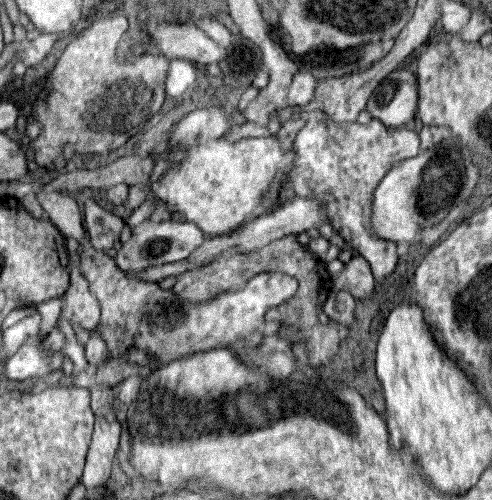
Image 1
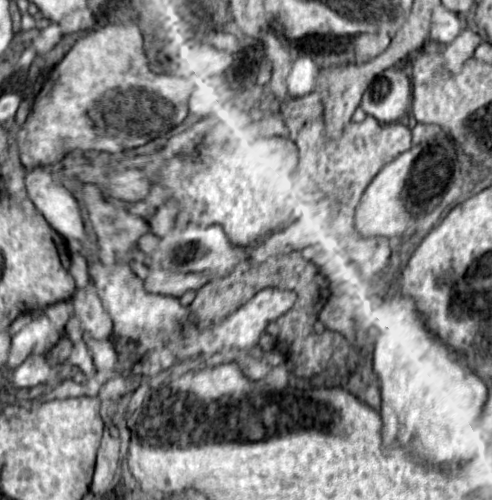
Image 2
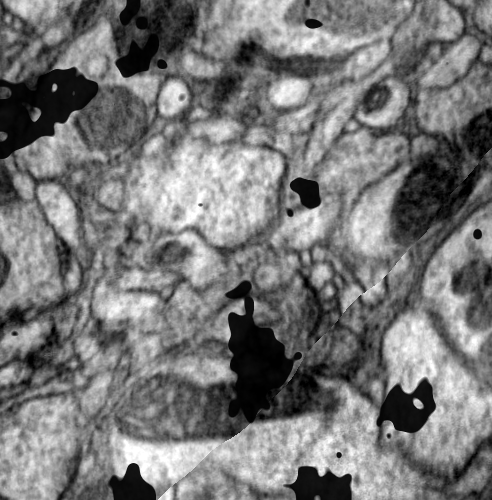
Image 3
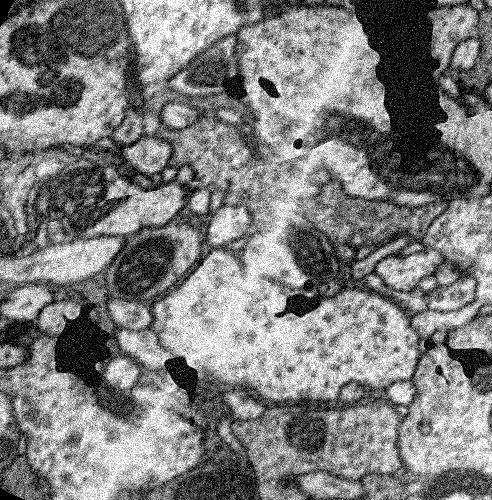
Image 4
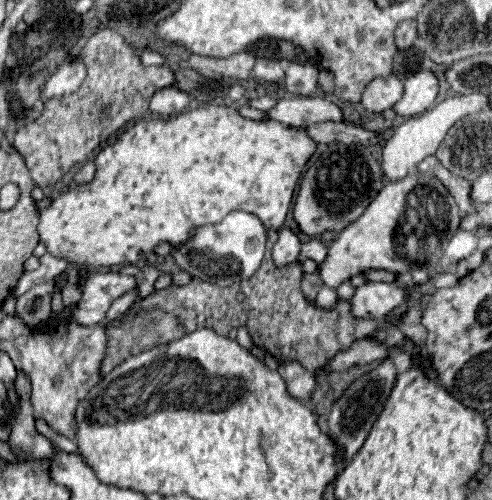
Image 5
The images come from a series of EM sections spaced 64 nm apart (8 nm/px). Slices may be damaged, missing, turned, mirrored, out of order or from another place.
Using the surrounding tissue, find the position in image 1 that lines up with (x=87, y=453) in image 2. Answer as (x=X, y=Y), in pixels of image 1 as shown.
(x=78, y=444)

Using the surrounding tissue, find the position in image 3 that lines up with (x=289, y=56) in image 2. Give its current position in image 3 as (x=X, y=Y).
(x=276, y=75)

